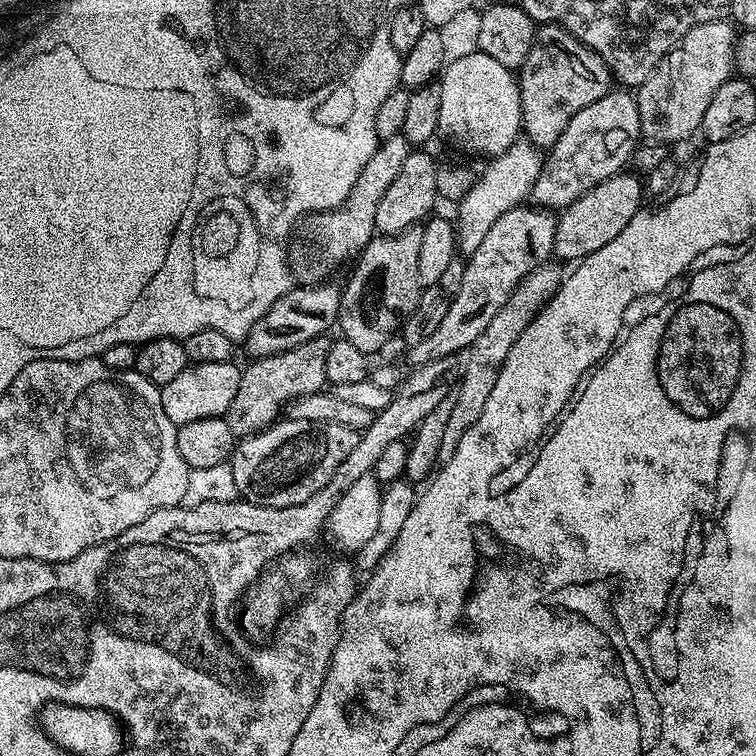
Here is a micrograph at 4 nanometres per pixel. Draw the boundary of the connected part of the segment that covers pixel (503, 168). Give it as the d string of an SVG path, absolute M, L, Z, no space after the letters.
M524 138L517 140L502 155L493 156L487 161L488 169L477 175L474 186L458 202L457 208L460 209L455 216L456 242L465 257L472 256L474 250L478 250L490 226L494 226L494 222L498 222L506 210L521 207L531 197L534 182L538 182L541 163L541 149Z

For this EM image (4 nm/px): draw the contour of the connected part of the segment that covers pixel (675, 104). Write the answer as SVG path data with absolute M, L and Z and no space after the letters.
M721 18L695 24L675 48L665 54L660 65L634 92L640 131L649 141L679 142L700 132L702 114L706 114L710 98L714 98L718 86L733 79L737 41L737 29L727 19Z

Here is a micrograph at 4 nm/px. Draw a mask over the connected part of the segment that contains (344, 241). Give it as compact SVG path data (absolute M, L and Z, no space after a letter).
M402 134L383 141L362 174L358 174L358 182L354 182L354 190L350 190L346 202L330 212L313 215L307 221L309 224L299 229L300 237L298 232L290 248L290 267L293 277L301 285L319 285L331 277L328 275L335 268L342 267L348 259L351 261L359 257L361 250L371 242L376 232L378 202L382 202L386 186L390 186L398 170L402 170L402 162L406 162L409 151L408 139Z

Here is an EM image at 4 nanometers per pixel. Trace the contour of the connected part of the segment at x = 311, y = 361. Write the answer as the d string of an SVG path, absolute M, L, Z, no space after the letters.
M322 335L294 349L253 359L250 363L252 365L241 371L238 394L234 394L234 402L230 402L226 419L233 434L237 438L243 438L262 432L268 425L281 419L282 413L294 398L321 391L326 384L329 347L329 337Z

